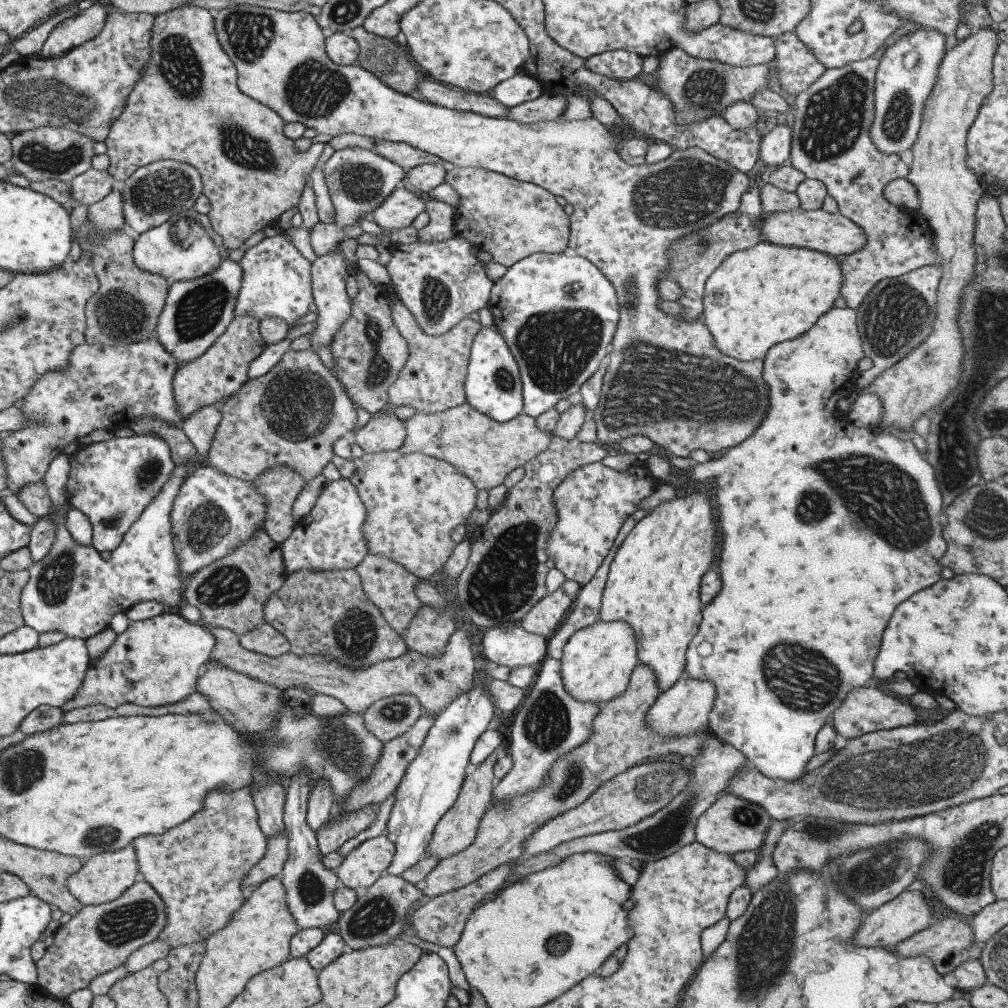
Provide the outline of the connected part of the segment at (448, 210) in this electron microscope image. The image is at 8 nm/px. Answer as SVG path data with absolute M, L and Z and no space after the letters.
M419 193L424 202L424 211L427 213L428 223L417 231L417 241L422 243L436 243L454 236L452 227L453 208L441 201L434 201L426 195Z

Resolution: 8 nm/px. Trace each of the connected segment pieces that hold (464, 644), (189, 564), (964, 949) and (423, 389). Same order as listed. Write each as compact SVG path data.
M210 627L215 642L210 660L226 669L245 675L253 680L278 688L280 691L293 687L305 688L312 694L319 693L341 701L349 713L359 715L375 701L395 695L411 695L420 704L422 714L436 715L458 696L469 692L473 676L477 674L469 634L455 629L447 639L442 653L437 657L405 651L391 660L374 662L359 669L348 669L331 657L317 657L317 654L295 656L287 651L277 657L245 650L238 636L229 629Z
M211 465L195 468L175 493L170 508L170 533L181 580L231 554L243 541L264 528L266 500L246 480L218 471Z
M949 916L943 920L933 920L927 928L897 943L891 951L900 957L923 955L933 961L934 967L940 975L952 973L967 960L977 961L985 944L985 942L976 943L972 926L966 922L967 918L963 920L963 918L955 918L955 916Z
M390 298L388 305L395 328L403 337L408 348L405 364L401 367L397 378L388 388L388 402L391 407L410 406L416 412L435 414L463 404L464 378L470 348L475 335L481 328L479 322L467 317L460 320L445 334L430 337L419 328L417 322L399 300Z

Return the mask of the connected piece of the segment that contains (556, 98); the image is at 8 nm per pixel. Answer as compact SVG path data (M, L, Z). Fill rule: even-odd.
M541 93L535 100L511 107L506 118L523 124L552 121L562 116L565 106L566 98L561 94Z

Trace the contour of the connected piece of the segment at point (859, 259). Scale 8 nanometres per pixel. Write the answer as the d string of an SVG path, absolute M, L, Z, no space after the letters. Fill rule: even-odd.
M867 57L845 66L824 71L802 91L796 94L793 107L793 127L790 140L791 166L802 172L807 179L817 179L826 186L826 194L837 203L838 213L852 220L866 234L866 245L853 254L839 258L842 270L840 296L847 307L856 309L865 295L880 280L895 278L925 265L940 262L933 253L931 234L919 220L919 216L893 206L883 198L882 188L893 179L906 178L907 168L898 154L880 153L870 137L870 126L874 117L874 74L879 61Z

